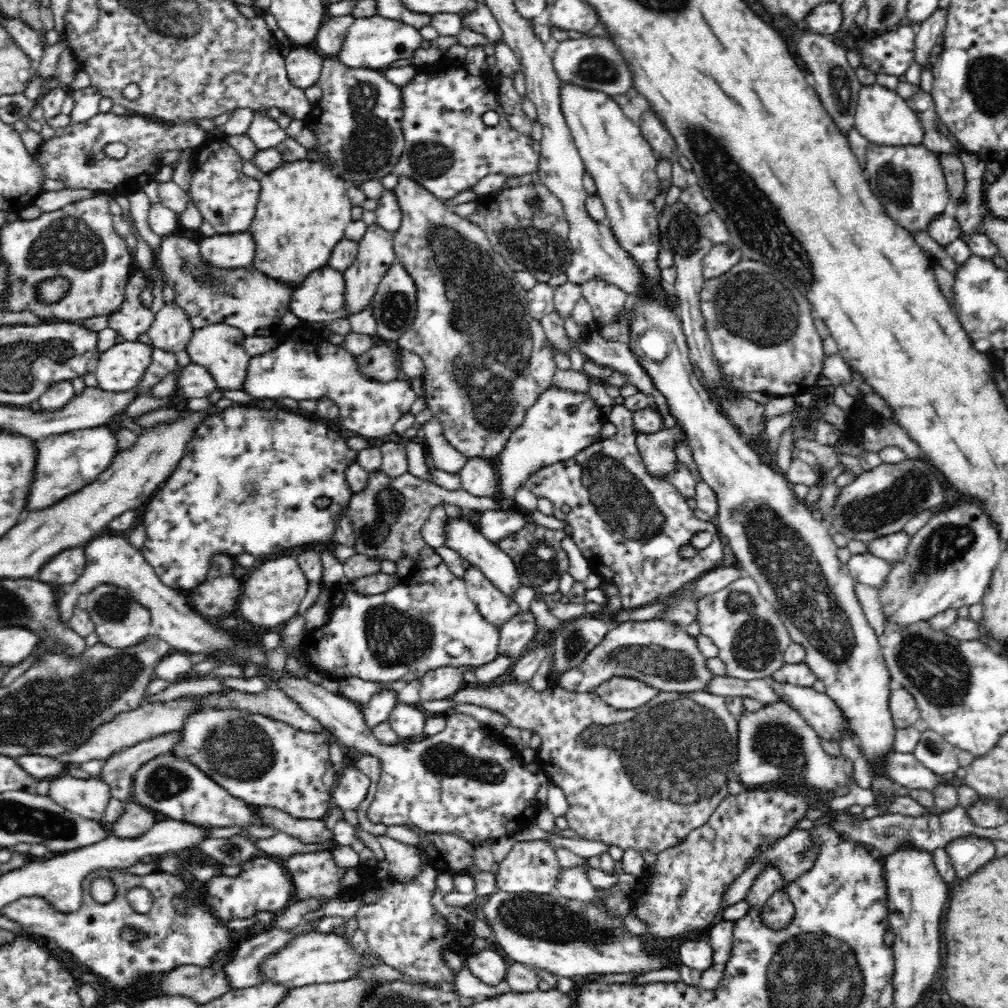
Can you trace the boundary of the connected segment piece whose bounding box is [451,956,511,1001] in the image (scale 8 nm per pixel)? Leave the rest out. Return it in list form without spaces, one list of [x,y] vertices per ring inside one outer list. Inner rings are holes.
[[[463,956],[451,989],[454,990],[458,996],[462,996],[462,998],[472,998],[474,1001],[481,1001],[485,998],[506,994],[511,991],[505,980],[496,986],[484,984],[470,971],[468,958],[463,958]]]

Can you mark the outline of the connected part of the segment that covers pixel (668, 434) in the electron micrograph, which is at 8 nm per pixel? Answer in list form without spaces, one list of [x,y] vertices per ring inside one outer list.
[[[676,426],[670,430],[660,430],[657,433],[640,432],[636,429],[633,430],[633,433],[646,467],[652,473],[667,479],[675,462],[678,461],[673,449],[674,442],[677,440],[686,442],[683,431]]]

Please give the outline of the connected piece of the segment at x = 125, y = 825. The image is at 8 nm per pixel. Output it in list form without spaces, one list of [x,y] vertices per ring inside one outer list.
[[[136,800],[122,801],[122,813],[111,823],[111,832],[117,838],[139,838],[156,824],[156,814]]]

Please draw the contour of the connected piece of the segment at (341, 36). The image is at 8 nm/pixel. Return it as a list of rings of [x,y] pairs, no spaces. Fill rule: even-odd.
[[[327,16],[318,29],[314,47],[325,57],[335,57],[342,48],[348,27],[355,17]]]

